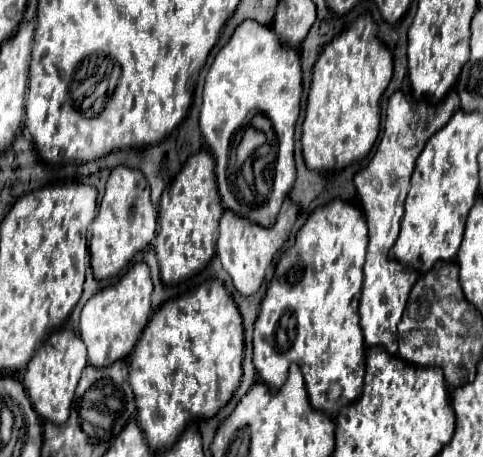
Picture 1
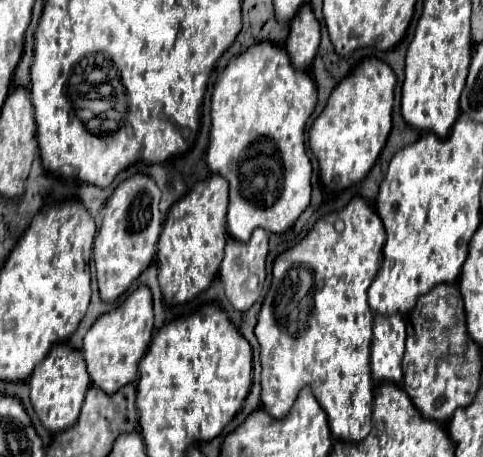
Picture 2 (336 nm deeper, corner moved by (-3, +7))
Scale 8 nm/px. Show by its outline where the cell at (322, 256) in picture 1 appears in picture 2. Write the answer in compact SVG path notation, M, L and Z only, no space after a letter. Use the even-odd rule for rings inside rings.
M354 197L336 219L344 223L344 231L336 231L334 219L320 219L314 229L292 249L276 257L272 285L264 297L256 337L262 361L262 409L274 419L284 419L298 393L308 385L328 415L330 431L342 441L362 441L370 431L374 381L368 373L368 353L372 341L374 313L368 305L368 287L372 285L380 263L386 229L376 211L362 199Z

